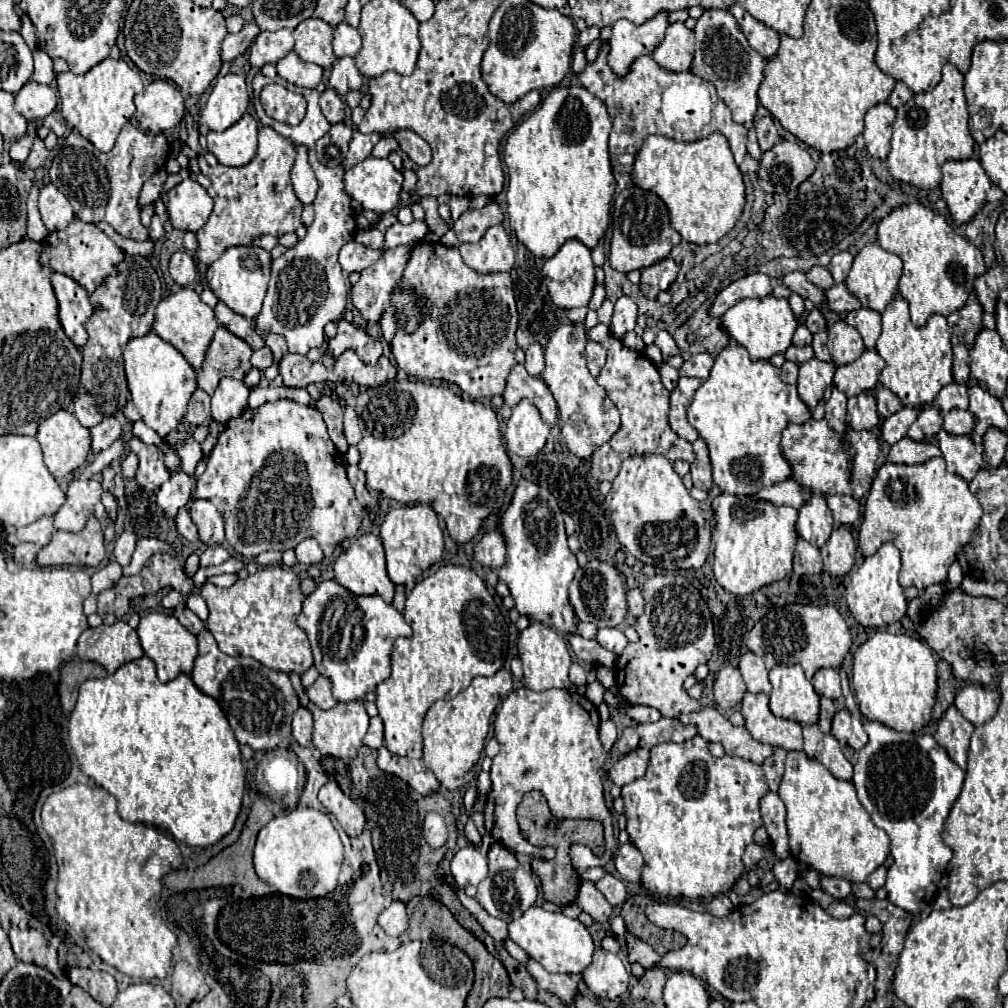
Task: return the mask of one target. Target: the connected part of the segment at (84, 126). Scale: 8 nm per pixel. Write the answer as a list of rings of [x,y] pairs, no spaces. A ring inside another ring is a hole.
[[[103,59],[83,75],[71,71],[57,75],[57,87],[61,97],[61,115],[69,127],[77,129],[85,139],[89,139],[99,151],[111,151],[115,139],[125,123],[135,113],[133,97],[143,93],[143,79],[139,71],[131,69],[121,59]]]

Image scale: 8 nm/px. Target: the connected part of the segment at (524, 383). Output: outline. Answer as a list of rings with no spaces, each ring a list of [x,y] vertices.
[[[515,365],[507,377],[507,387],[503,399],[509,407],[515,407],[521,399],[531,401],[539,411],[545,423],[557,423],[557,403],[545,385],[543,379],[531,377],[523,365]]]

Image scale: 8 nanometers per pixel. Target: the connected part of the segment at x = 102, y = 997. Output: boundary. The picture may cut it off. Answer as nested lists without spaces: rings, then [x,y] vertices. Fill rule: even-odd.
[[[67,969],[67,977],[71,983],[83,987],[95,1001],[103,1007],[109,1007],[117,997],[115,977],[105,971],[91,971],[91,969]]]

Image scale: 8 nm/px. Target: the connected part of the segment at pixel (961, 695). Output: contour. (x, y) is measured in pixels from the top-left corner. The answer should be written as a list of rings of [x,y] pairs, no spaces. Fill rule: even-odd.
[[[967,685],[955,697],[955,707],[969,719],[973,725],[983,725],[989,721],[999,707],[1001,695],[999,691],[989,691],[979,685]]]

